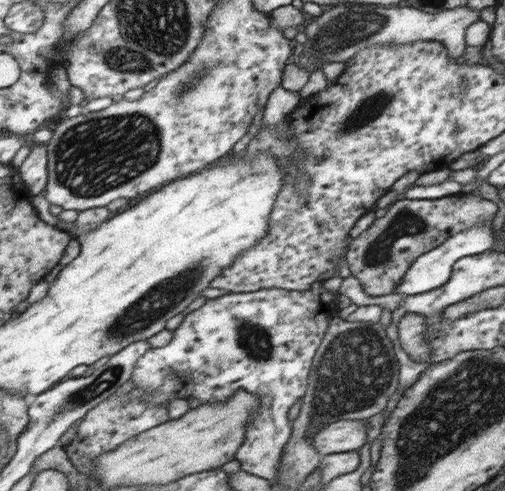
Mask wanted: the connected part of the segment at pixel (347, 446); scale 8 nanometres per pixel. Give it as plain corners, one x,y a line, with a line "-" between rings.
338,420
319,429
312,436
312,447
324,456
330,453
358,451
366,441
367,425
362,420

